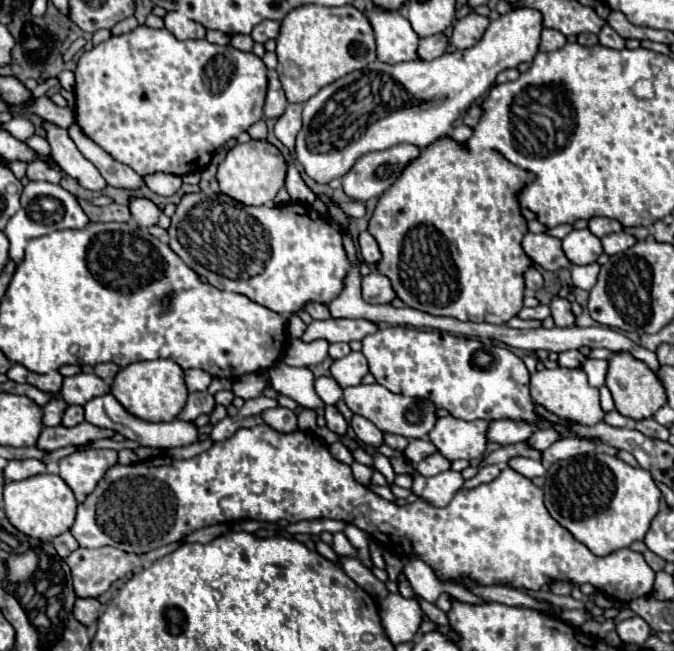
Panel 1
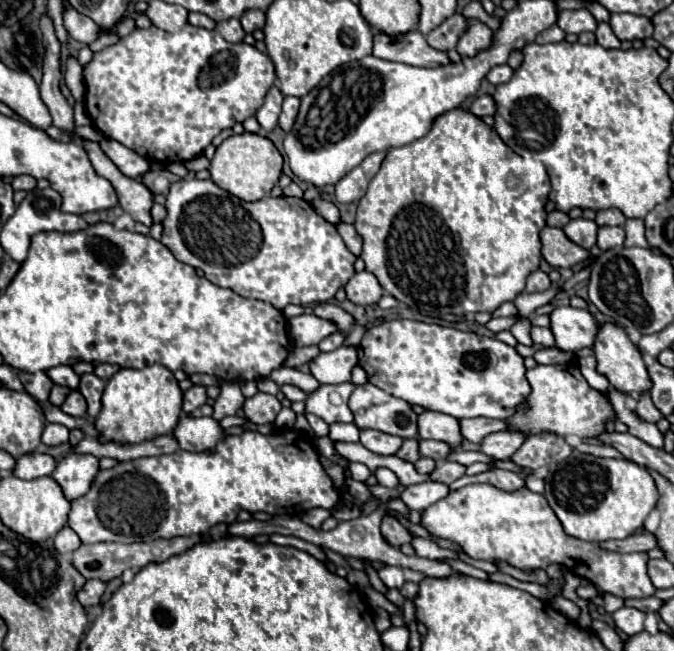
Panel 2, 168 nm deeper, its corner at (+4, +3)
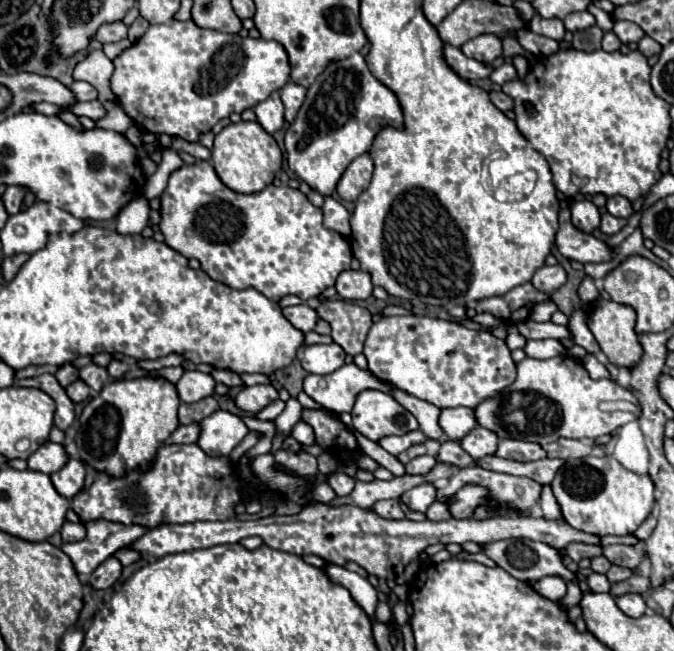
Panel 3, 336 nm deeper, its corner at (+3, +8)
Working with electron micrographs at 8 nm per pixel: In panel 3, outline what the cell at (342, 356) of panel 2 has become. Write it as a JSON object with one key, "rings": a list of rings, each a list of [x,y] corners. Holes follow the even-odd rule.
{"rings":[[[314,344],[306,346],[302,352],[302,368],[310,374],[332,374],[344,366],[346,352],[338,344]]]}

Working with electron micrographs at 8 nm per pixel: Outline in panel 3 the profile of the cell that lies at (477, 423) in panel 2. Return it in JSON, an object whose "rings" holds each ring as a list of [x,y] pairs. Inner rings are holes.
{"rings":[[[444,408],[440,414],[440,426],[452,440],[462,440],[472,428],[476,428],[476,416],[472,408]]]}

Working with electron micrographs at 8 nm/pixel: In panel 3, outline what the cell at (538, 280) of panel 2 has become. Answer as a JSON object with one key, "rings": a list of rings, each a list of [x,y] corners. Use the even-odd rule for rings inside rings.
{"rings":[[[560,264],[542,266],[532,276],[532,284],[540,292],[552,292],[552,290],[560,288],[564,282],[566,282],[566,272],[564,272],[564,268]]]}

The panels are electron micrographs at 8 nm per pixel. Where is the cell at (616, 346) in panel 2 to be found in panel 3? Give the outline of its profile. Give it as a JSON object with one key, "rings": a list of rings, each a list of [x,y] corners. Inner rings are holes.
{"rings":[[[598,300],[594,304],[588,326],[610,364],[632,370],[640,362],[644,350],[640,348],[634,322],[636,314],[628,306],[610,300]]]}

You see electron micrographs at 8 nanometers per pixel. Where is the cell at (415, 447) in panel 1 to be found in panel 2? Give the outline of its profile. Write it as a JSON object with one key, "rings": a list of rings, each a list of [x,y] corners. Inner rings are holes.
{"rings":[[[419,439],[419,451],[423,457],[431,457],[437,463],[443,463],[453,453],[453,449],[443,441],[423,441],[423,439]]]}

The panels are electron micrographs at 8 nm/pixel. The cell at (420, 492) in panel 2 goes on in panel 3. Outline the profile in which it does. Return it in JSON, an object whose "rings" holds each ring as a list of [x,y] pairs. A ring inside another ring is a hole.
{"rings":[[[420,484],[402,494],[404,504],[408,504],[416,512],[426,512],[426,508],[436,500],[436,486],[434,484]]]}

